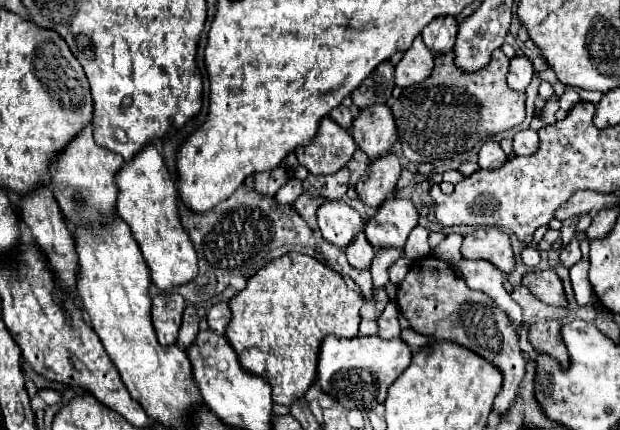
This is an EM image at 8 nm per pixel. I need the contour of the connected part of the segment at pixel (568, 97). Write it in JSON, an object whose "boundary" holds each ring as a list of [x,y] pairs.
{"boundary":[[[567,87],[567,91],[559,97],[559,107],[565,109],[565,111],[569,111],[575,103],[579,103],[579,93],[577,93],[577,89]]]}

